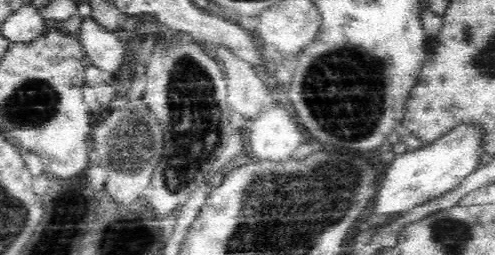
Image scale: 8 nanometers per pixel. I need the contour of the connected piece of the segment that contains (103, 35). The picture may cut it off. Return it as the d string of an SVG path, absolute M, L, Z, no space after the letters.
M93 17L83 20L77 37L84 47L87 62L102 70L120 74L122 65L128 59L123 42L115 36L114 30L105 28Z

